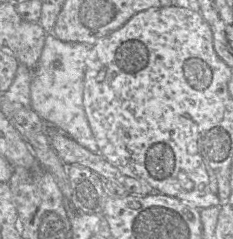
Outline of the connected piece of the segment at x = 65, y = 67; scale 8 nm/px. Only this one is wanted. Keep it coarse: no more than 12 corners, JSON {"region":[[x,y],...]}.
{"region":[[47,34],[31,108],[92,153],[83,107],[92,45]]}

